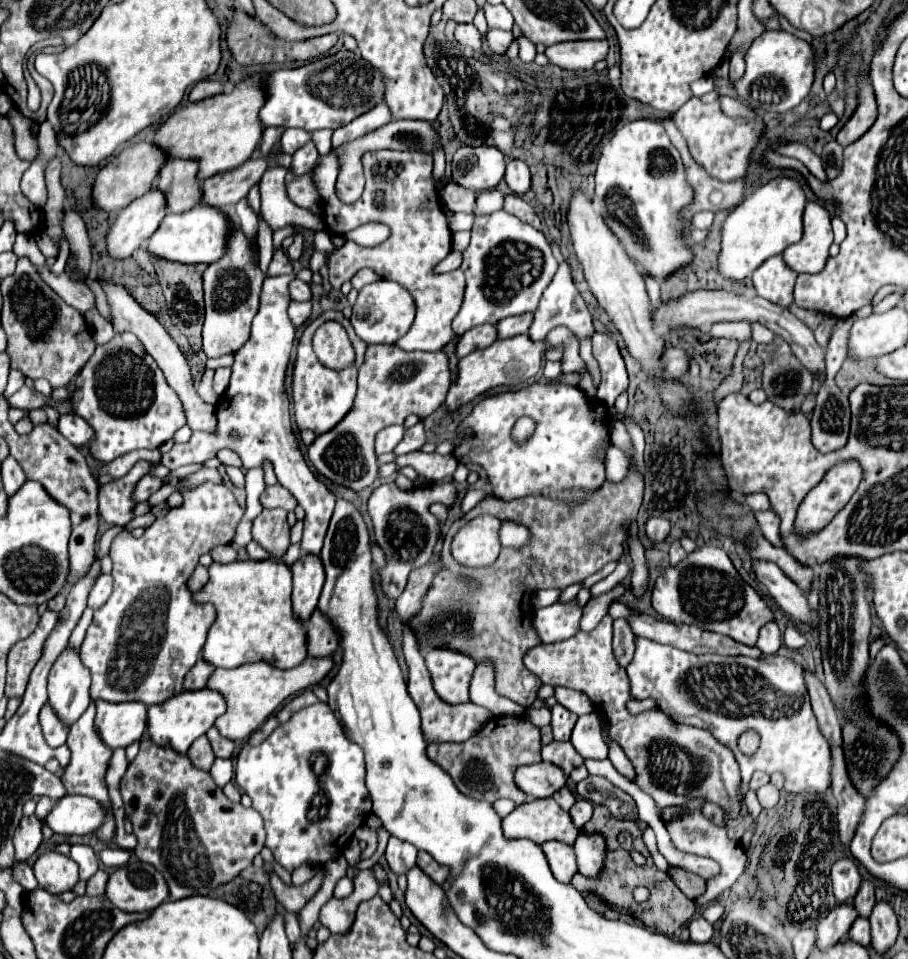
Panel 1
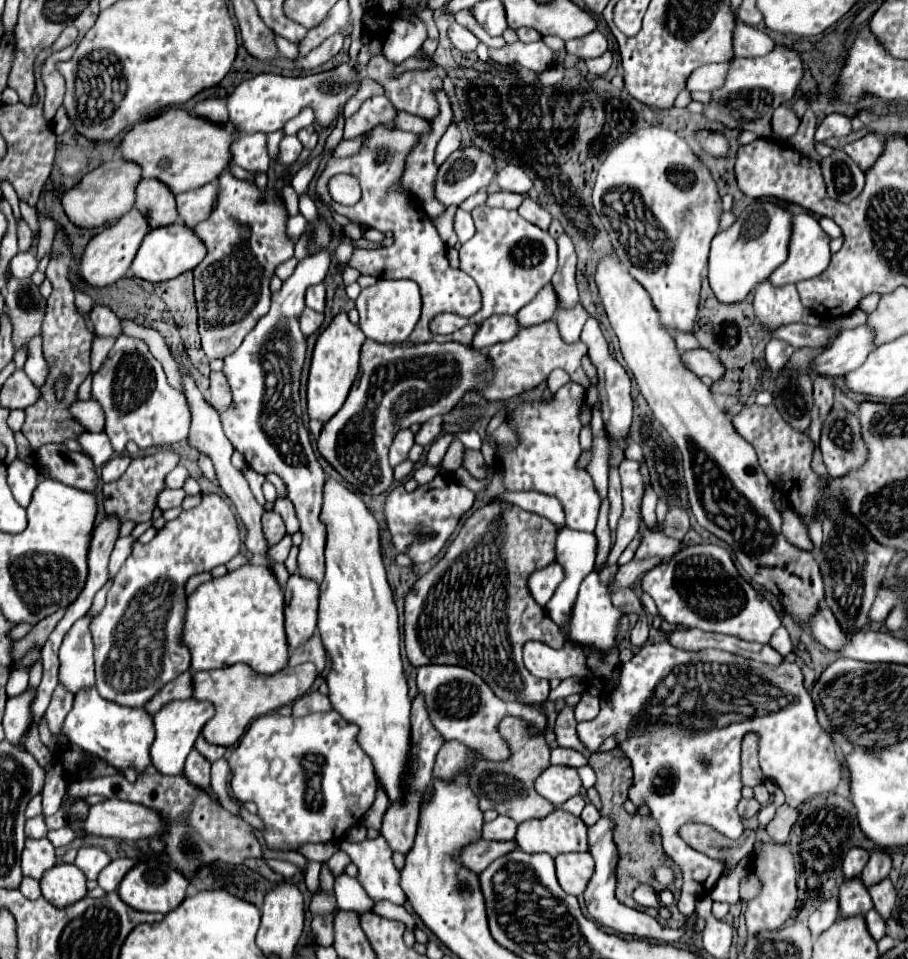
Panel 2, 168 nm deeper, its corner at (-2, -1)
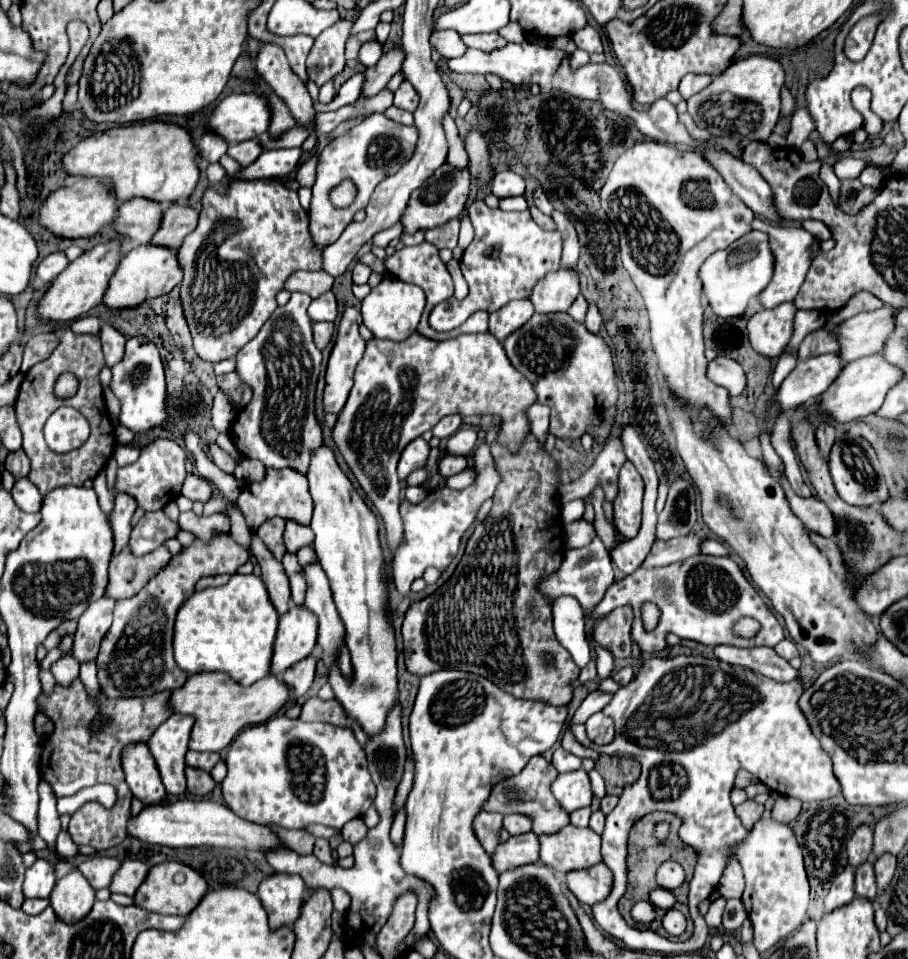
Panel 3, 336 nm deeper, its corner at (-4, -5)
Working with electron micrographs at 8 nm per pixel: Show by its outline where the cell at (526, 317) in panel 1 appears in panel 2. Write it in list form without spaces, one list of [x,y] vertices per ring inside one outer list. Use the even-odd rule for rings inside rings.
[[[546,285],[542,293],[538,293],[534,301],[530,301],[530,305],[520,309],[516,319],[520,327],[530,327],[530,325],[540,325],[552,319],[554,313],[556,313],[556,293],[552,291],[550,285]]]

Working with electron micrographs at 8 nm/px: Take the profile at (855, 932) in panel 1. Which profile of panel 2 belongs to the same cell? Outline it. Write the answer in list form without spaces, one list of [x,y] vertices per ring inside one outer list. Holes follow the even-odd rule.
[[[874,909],[864,917],[866,919],[866,925],[868,925],[868,931],[872,933],[874,941],[880,941],[880,937],[884,937],[884,921],[878,917],[878,913],[874,913]]]

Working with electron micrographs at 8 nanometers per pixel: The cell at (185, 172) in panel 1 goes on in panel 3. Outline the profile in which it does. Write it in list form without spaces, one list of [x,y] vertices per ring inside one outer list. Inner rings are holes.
[[[136,197],[132,201],[124,201],[118,207],[112,229],[122,237],[130,237],[138,243],[148,243],[160,227],[160,217],[162,213],[156,201]]]

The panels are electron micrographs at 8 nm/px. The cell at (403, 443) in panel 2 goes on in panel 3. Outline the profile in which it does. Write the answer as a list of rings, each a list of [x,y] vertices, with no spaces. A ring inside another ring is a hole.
[[[422,437],[414,439],[414,441],[404,449],[404,453],[402,453],[402,457],[400,457],[400,463],[398,463],[400,481],[406,481],[406,477],[408,477],[412,471],[424,467],[426,461],[428,461],[428,455],[430,455],[430,445],[428,445]]]

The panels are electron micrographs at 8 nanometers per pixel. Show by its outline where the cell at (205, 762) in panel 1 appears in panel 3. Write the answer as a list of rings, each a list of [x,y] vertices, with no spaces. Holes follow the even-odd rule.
[[[186,767],[186,781],[188,781],[188,793],[198,795],[198,797],[208,795],[216,785],[210,773],[202,769],[194,769],[194,767]]]

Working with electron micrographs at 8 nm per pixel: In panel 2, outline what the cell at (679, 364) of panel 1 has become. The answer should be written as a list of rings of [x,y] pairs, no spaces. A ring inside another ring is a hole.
[[[690,349],[690,351],[684,351],[682,353],[682,363],[692,373],[696,373],[698,377],[708,375],[712,381],[718,381],[724,375],[722,363],[712,353],[708,353],[706,349]]]

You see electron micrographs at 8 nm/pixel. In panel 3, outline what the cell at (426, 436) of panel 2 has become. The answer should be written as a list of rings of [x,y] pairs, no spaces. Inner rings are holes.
[[[448,415],[444,419],[440,419],[440,423],[432,429],[434,437],[438,439],[448,439],[450,435],[454,435],[462,425],[462,417],[460,415]]]

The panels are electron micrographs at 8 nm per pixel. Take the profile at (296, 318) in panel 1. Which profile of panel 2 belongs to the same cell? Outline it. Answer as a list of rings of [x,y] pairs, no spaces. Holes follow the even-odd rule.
[[[306,307],[306,309],[302,311],[302,315],[300,315],[300,329],[302,329],[302,333],[308,337],[308,335],[312,335],[312,333],[322,325],[322,321],[324,321],[324,315],[322,315],[322,313]]]

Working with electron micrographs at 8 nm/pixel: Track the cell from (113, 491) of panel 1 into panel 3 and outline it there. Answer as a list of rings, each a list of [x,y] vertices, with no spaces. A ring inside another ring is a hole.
[[[154,439],[150,445],[142,449],[142,455],[136,463],[120,467],[116,477],[114,493],[128,493],[138,501],[138,507],[144,511],[156,511],[166,507],[180,495],[184,477],[186,477],[186,451],[172,439]]]

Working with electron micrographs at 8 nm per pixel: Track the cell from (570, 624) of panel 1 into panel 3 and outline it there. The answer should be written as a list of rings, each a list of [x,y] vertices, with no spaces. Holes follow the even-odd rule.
[[[696,555],[690,557],[688,561],[672,563],[666,567],[652,567],[644,569],[640,567],[636,573],[630,577],[624,577],[622,581],[614,583],[604,599],[596,605],[593,612],[585,616],[585,633],[590,647],[594,648],[596,657],[597,674],[600,678],[606,679],[612,673],[614,667],[614,657],[608,649],[600,647],[593,636],[594,621],[597,621],[608,615],[612,609],[630,605],[634,613],[632,621],[632,639],[640,647],[642,653],[660,653],[668,647],[666,635],[674,633],[680,639],[690,639],[708,647],[716,645],[736,645],[736,647],[774,647],[784,639],[784,629],[778,623],[776,615],[766,607],[764,599],[760,593],[752,587],[752,583],[744,577],[742,569],[730,559],[730,557],[712,557],[712,555]],[[644,601],[652,601],[660,607],[662,617],[658,627],[648,633],[642,627],[640,619],[640,605]],[[740,617],[754,617],[762,623],[762,631],[758,637],[752,639],[742,639],[742,637],[730,637],[730,627],[740,619]]]

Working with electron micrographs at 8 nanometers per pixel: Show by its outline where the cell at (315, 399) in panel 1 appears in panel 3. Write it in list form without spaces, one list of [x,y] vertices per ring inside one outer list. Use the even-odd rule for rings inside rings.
[[[348,307],[340,319],[336,345],[330,353],[326,369],[326,389],[324,389],[326,413],[340,413],[354,385],[352,381],[354,369],[366,349],[366,341],[360,335],[360,325],[362,325],[360,311]]]

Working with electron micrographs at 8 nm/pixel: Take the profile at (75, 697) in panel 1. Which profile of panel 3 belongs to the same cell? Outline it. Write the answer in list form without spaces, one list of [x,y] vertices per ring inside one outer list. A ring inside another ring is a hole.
[[[102,597],[96,603],[92,603],[84,615],[78,619],[78,629],[74,635],[74,657],[84,663],[96,657],[100,641],[104,633],[112,625],[112,611],[114,611],[116,599]]]

